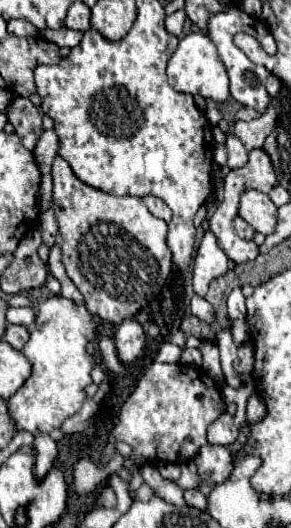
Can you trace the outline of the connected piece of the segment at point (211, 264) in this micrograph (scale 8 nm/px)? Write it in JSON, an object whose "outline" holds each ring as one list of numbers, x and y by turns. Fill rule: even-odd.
{"outline":[[205,232,193,266,193,290,197,296,205,298,209,284,227,272,227,262,229,258,217,246,215,236,211,232]]}

